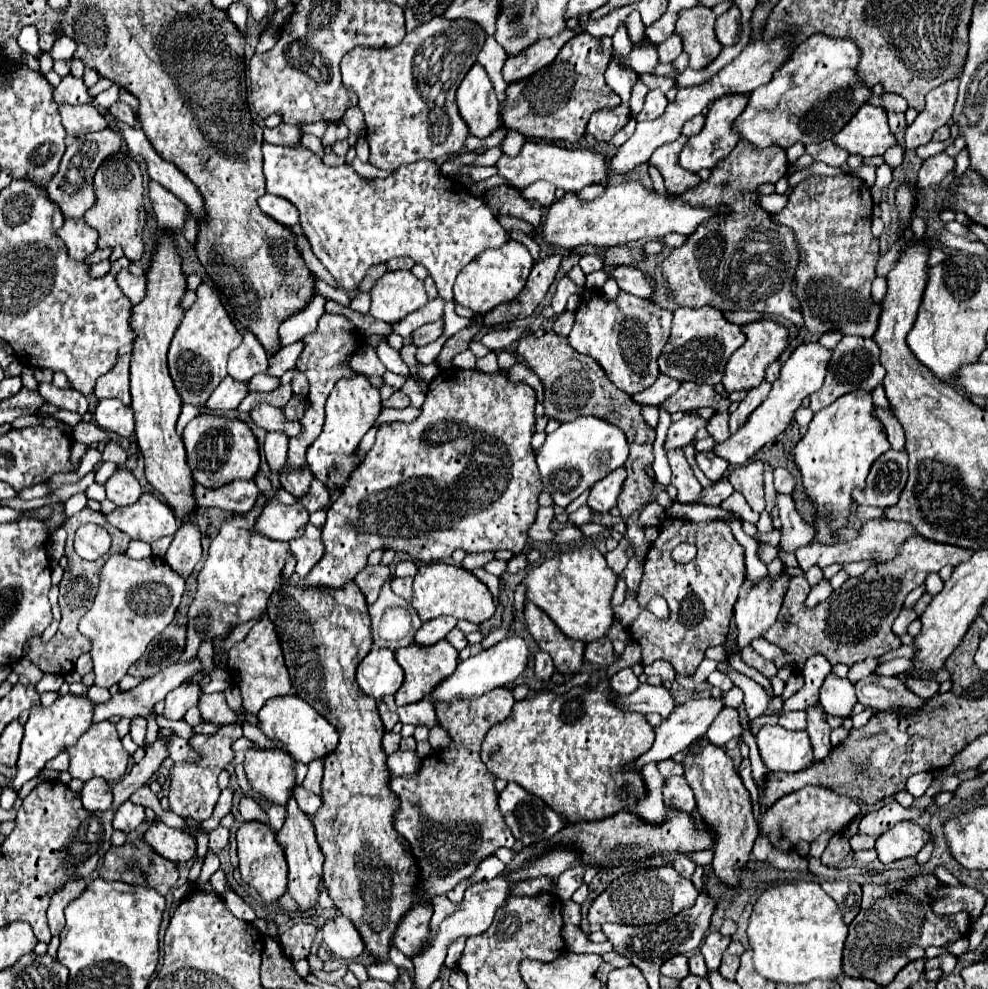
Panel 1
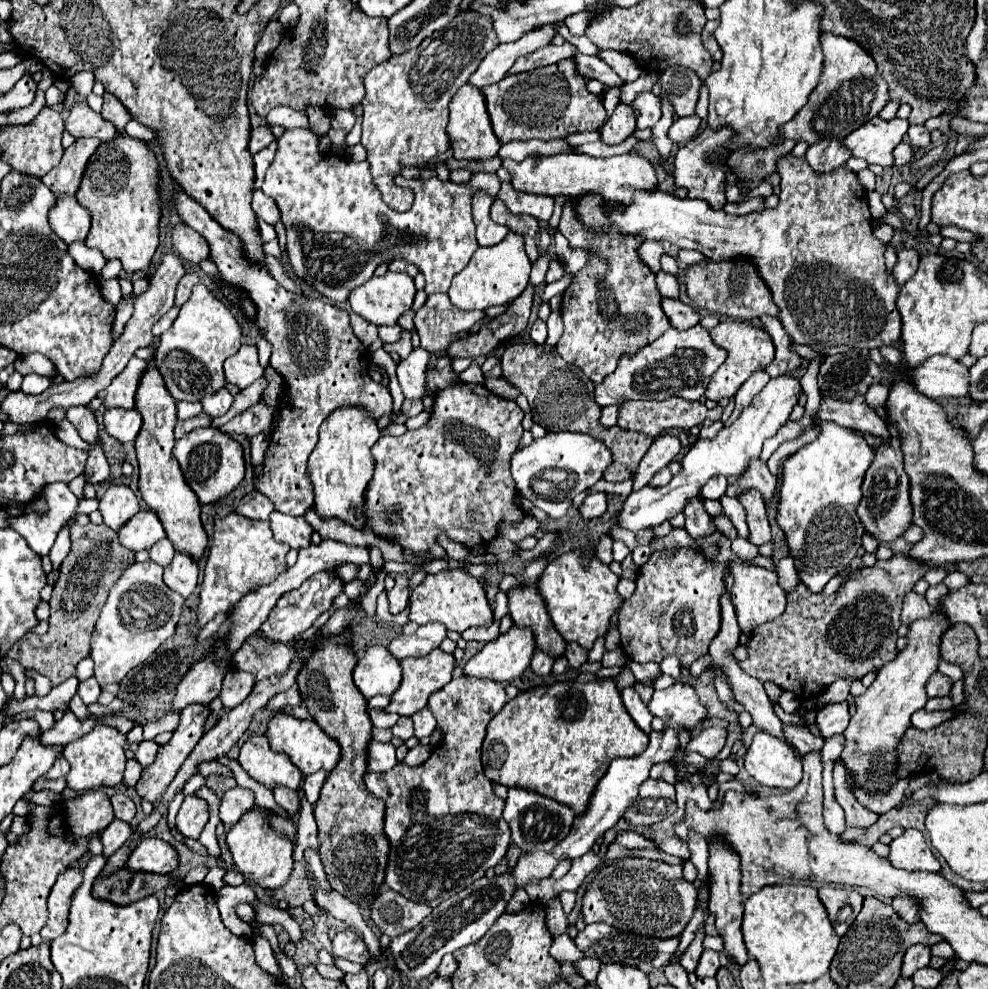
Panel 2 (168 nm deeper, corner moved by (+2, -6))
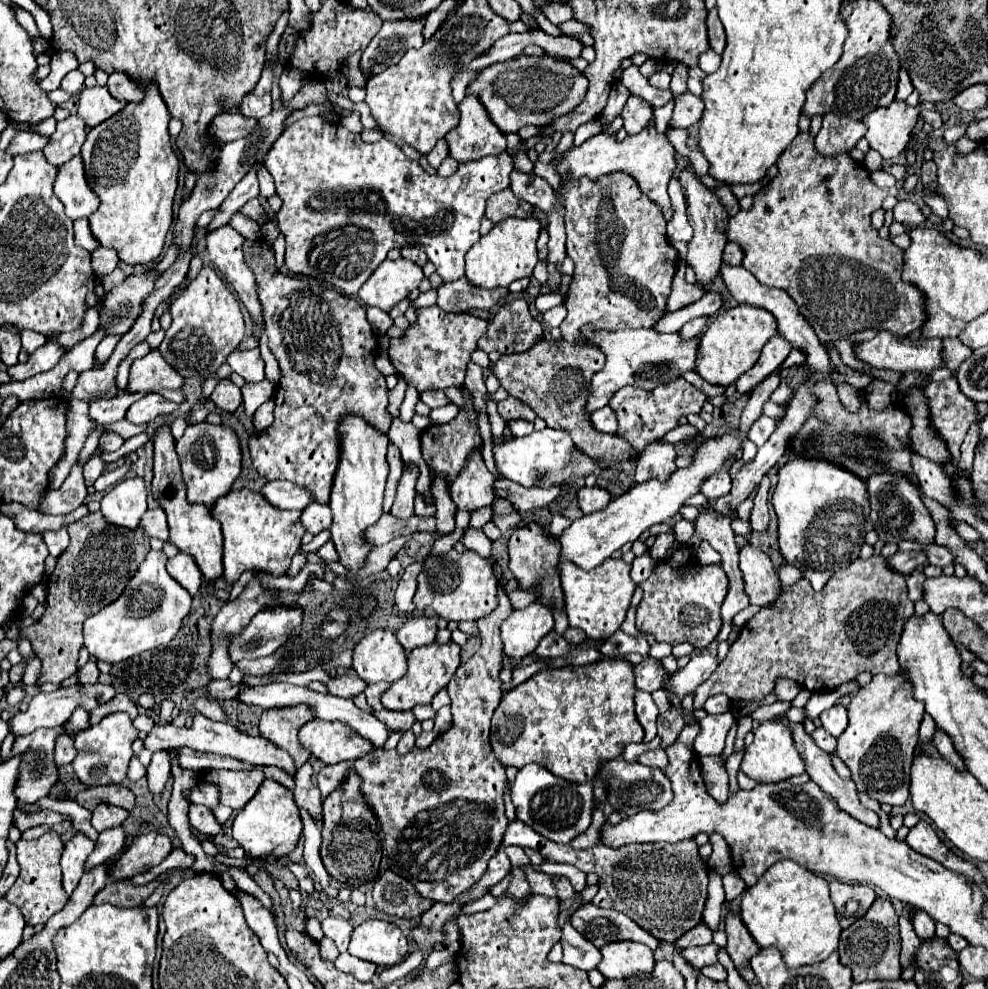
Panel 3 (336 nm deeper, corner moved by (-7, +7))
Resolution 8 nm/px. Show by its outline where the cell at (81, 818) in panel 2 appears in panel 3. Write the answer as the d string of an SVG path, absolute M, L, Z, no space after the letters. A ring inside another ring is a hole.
M101 802L99 808L93 810L93 828L97 832L103 832L107 828L113 828L113 826L119 826L123 824L123 820L129 816L127 810L123 810L121 806L107 806L107 802Z

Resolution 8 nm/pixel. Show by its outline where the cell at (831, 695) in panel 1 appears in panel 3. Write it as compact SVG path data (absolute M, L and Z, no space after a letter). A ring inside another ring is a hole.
M835 704L833 708L825 710L821 714L821 722L823 722L823 728L831 734L831 736L841 736L841 732L847 728L849 724L849 718L847 718L847 708L843 704Z

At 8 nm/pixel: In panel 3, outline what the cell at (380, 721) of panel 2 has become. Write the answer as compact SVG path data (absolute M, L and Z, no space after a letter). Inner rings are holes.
M381 682L381 684L369 684L369 686L365 688L367 702L373 706L373 710L375 710L375 712L379 712L379 710L383 708L383 704L381 704L381 694L387 690L387 686L389 686L389 684Z

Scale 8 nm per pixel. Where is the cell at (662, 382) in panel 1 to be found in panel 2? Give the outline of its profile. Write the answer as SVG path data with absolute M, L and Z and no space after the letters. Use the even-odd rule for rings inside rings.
M610 405L606 409L602 409L602 415L600 415L600 423L604 427L612 427L616 423L616 417L618 417L618 405Z

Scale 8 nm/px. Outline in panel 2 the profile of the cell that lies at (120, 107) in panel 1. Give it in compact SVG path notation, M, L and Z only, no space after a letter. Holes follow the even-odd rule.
M104 93L102 99L104 99L104 105L102 105L102 117L104 117L106 121L114 123L114 127L122 133L124 127L126 127L126 123L132 119L130 113L124 109L124 105L122 105L114 95Z

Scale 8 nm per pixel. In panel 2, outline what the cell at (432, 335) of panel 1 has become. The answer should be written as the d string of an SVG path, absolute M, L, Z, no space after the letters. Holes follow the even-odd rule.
M432 293L414 317L420 347L430 353L444 353L452 335L468 333L484 315L484 311L462 311L454 307L446 293Z

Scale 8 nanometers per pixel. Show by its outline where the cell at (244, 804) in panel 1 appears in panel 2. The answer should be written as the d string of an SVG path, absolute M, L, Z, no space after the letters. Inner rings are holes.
M230 787L222 795L220 803L220 821L226 825L238 823L242 813L248 811L248 807L254 807L254 793L244 787Z

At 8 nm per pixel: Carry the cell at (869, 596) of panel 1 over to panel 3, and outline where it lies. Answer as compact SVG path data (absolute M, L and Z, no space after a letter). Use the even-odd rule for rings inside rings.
M873 554L869 560L855 560L849 564L849 568L839 570L821 592L815 592L805 578L793 586L783 588L781 596L771 608L763 606L741 628L739 640L731 644L727 658L719 664L711 678L697 688L695 708L701 710L705 700L719 692L727 694L733 702L761 700L773 690L773 684L779 676L791 678L807 690L823 692L857 678L865 670L871 674L895 674L895 670L899 670L895 648L907 618L913 616L913 602L907 598L905 576L889 568L889 562L881 554Z

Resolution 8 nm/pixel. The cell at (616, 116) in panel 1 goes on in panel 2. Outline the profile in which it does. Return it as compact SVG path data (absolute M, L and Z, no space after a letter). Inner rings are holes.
M618 105L612 113L612 117L604 123L600 131L600 139L606 145L618 145L624 139L628 139L636 131L636 117L630 105Z

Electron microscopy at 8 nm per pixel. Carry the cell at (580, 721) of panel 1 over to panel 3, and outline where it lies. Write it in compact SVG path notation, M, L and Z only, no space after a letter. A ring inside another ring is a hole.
M621 658L599 660L589 666L563 666L557 670L537 672L527 682L503 694L503 700L491 720L493 752L503 766L523 768L529 762L537 762L567 782L591 782L595 778L595 770L599 770L599 762L621 756L625 744L629 742L643 742L645 734L635 718L633 696L633 664Z

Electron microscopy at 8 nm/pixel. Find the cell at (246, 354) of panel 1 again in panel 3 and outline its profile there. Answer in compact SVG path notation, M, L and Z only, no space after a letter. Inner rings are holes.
M255 348L255 350L235 350L235 352L229 354L227 364L233 368L233 372L243 376L247 382L261 382L265 378L263 376L265 362L259 354L259 348Z

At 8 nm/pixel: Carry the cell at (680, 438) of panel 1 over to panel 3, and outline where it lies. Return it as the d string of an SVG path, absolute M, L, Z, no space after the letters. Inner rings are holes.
M655 440L647 444L647 450L637 456L637 472L635 482L645 482L647 478L667 480L667 476L675 470L675 444Z

